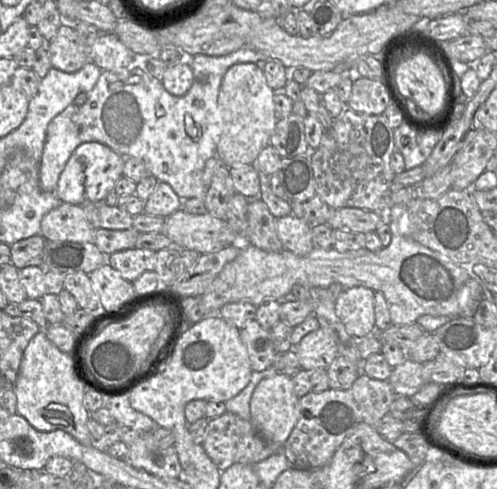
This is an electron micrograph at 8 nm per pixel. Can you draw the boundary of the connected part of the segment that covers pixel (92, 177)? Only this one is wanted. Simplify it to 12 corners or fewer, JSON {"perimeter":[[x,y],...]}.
{"perimeter":[[99,142],[80,144],[54,190],[62,203],[102,201],[126,158]]}

